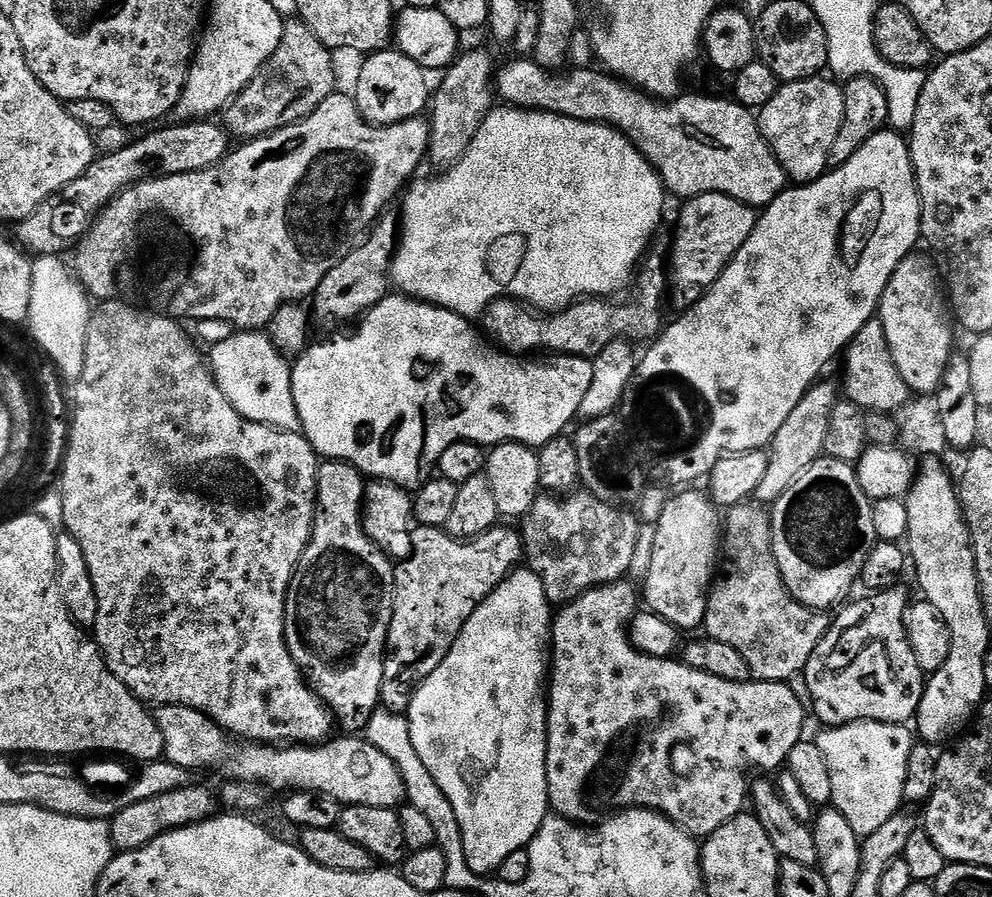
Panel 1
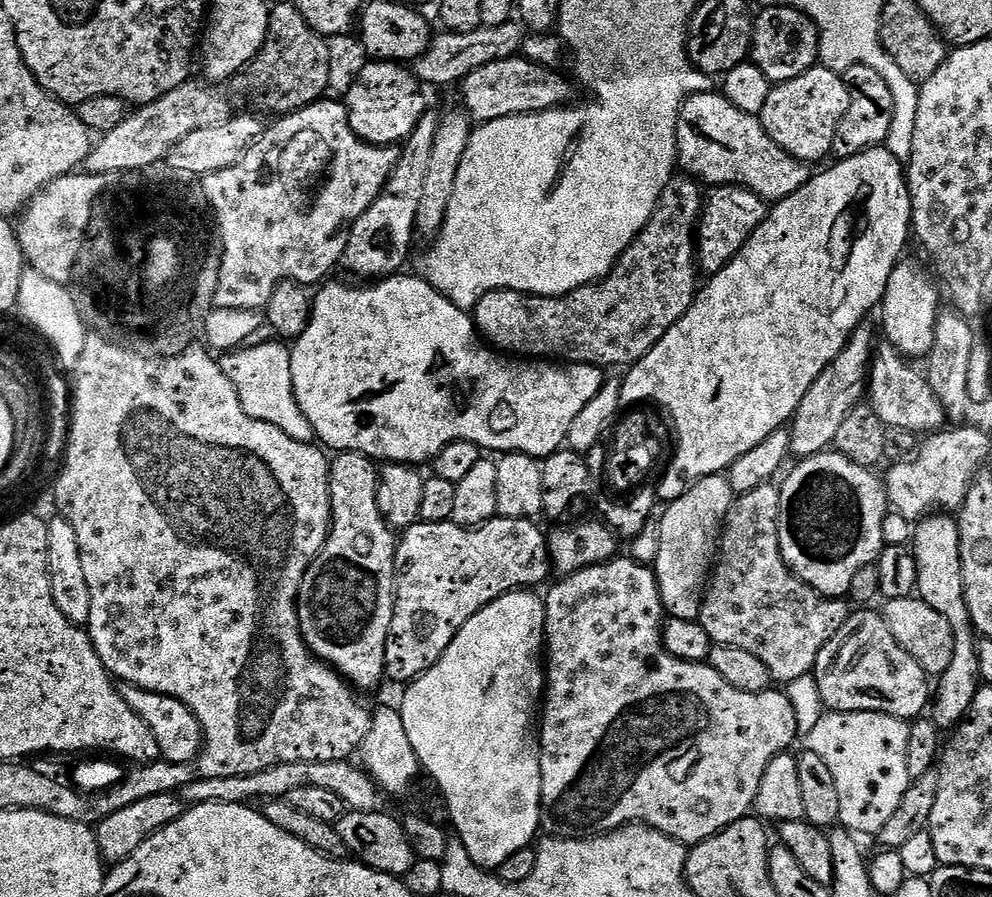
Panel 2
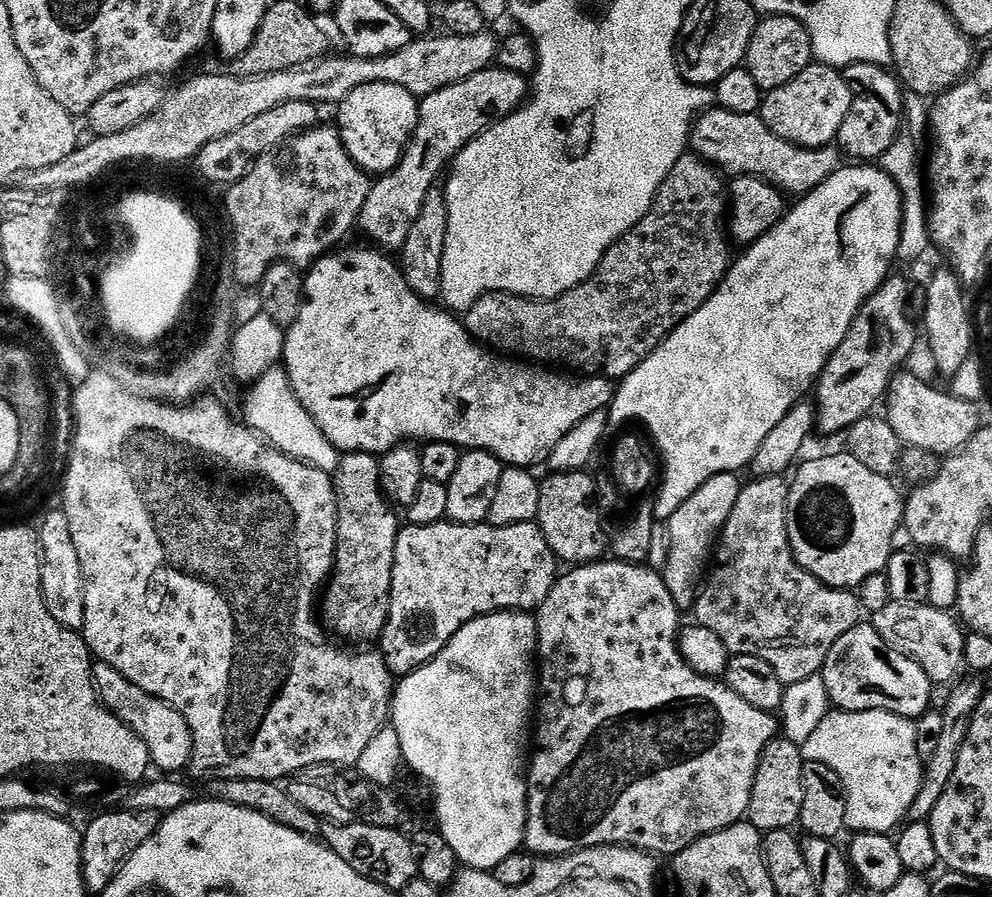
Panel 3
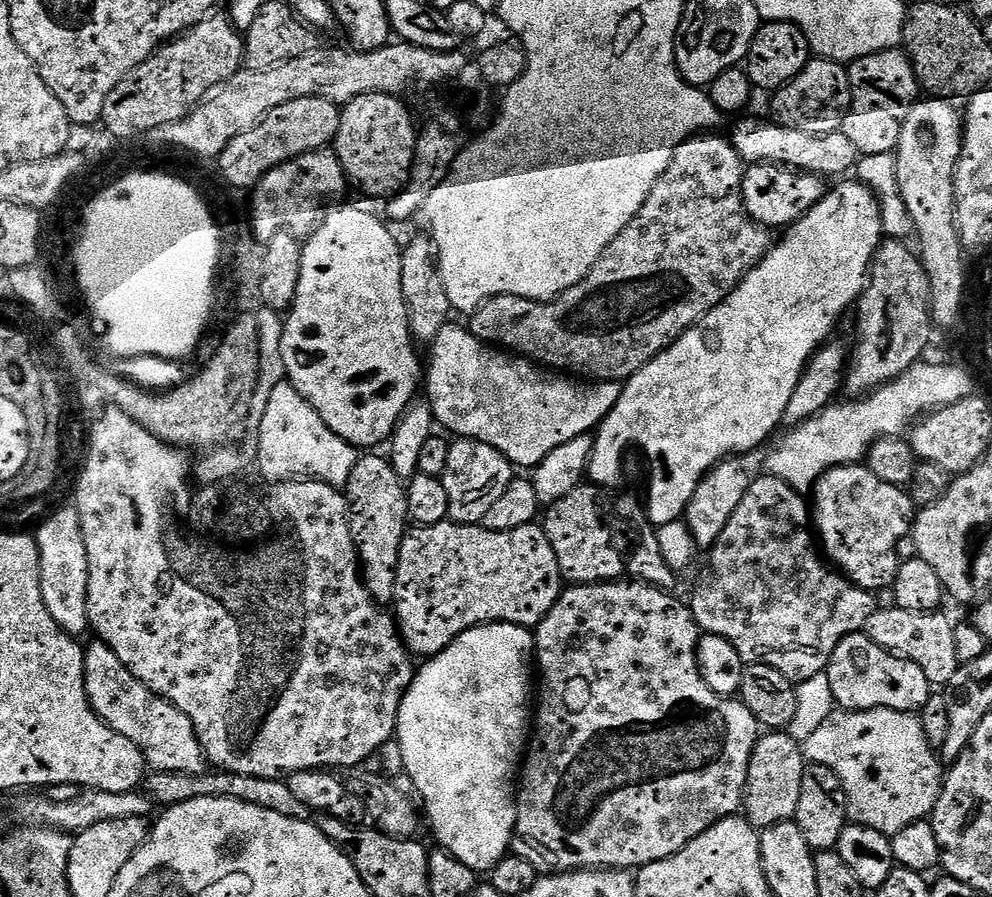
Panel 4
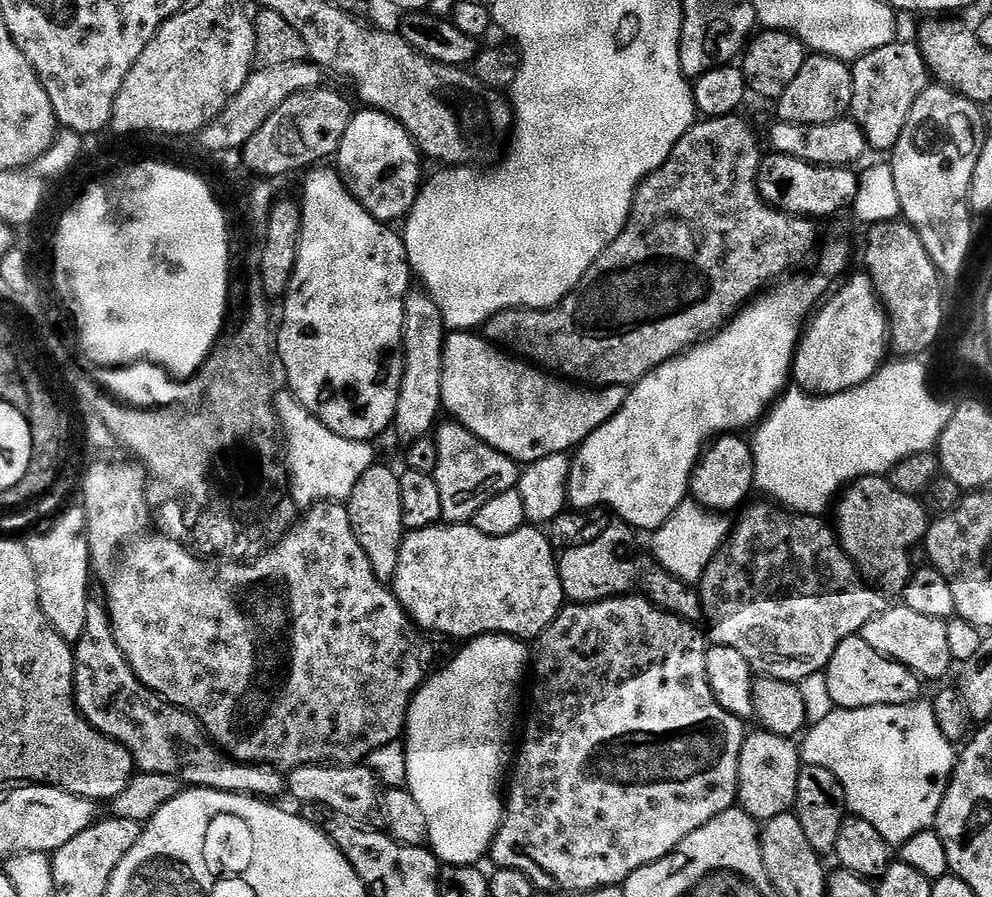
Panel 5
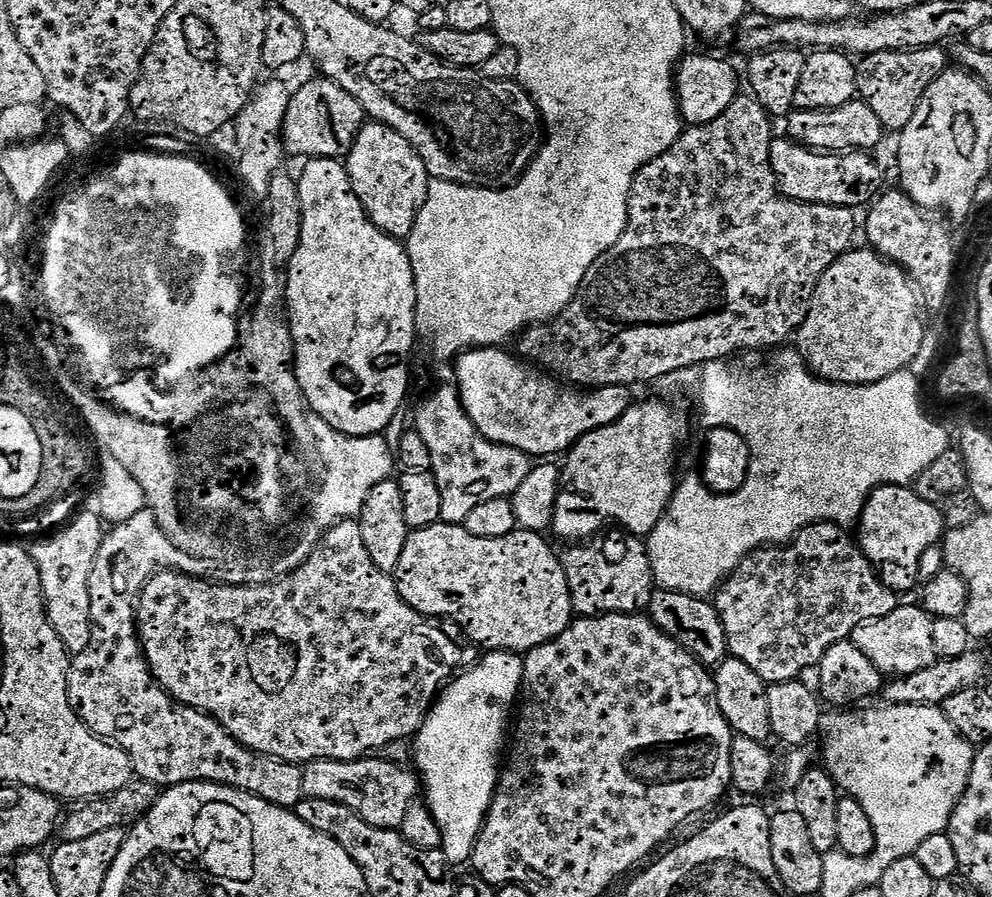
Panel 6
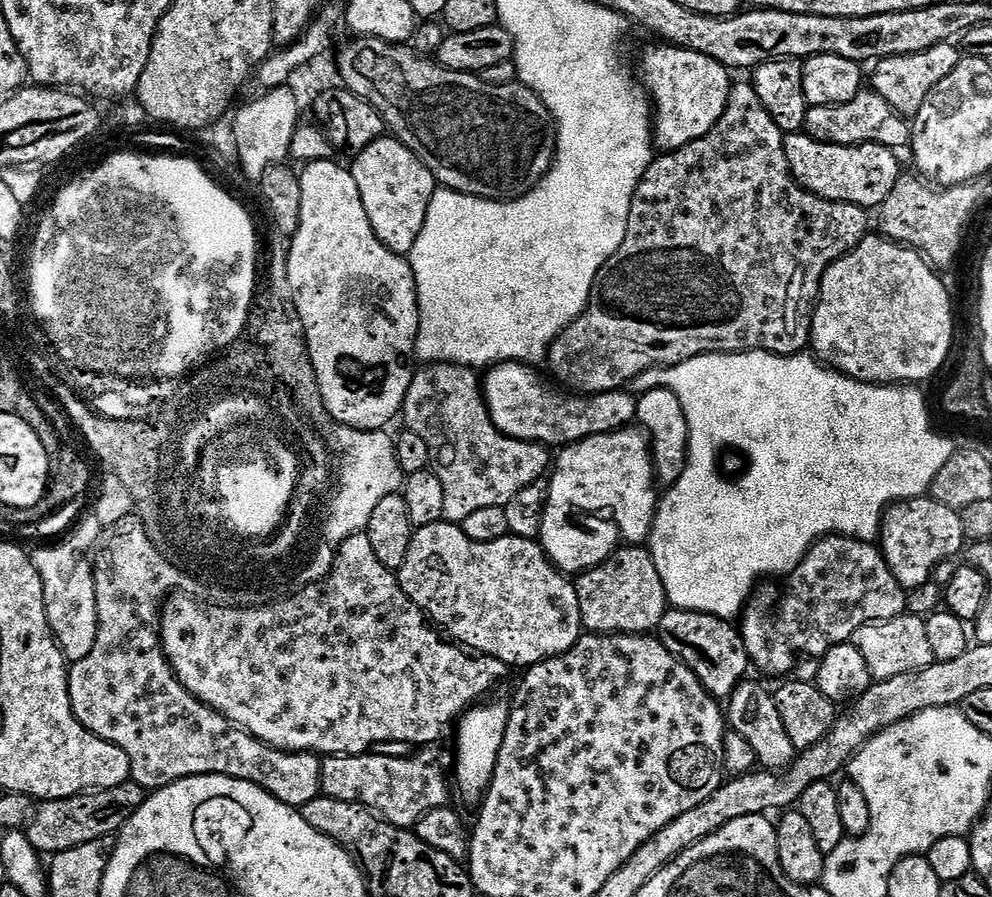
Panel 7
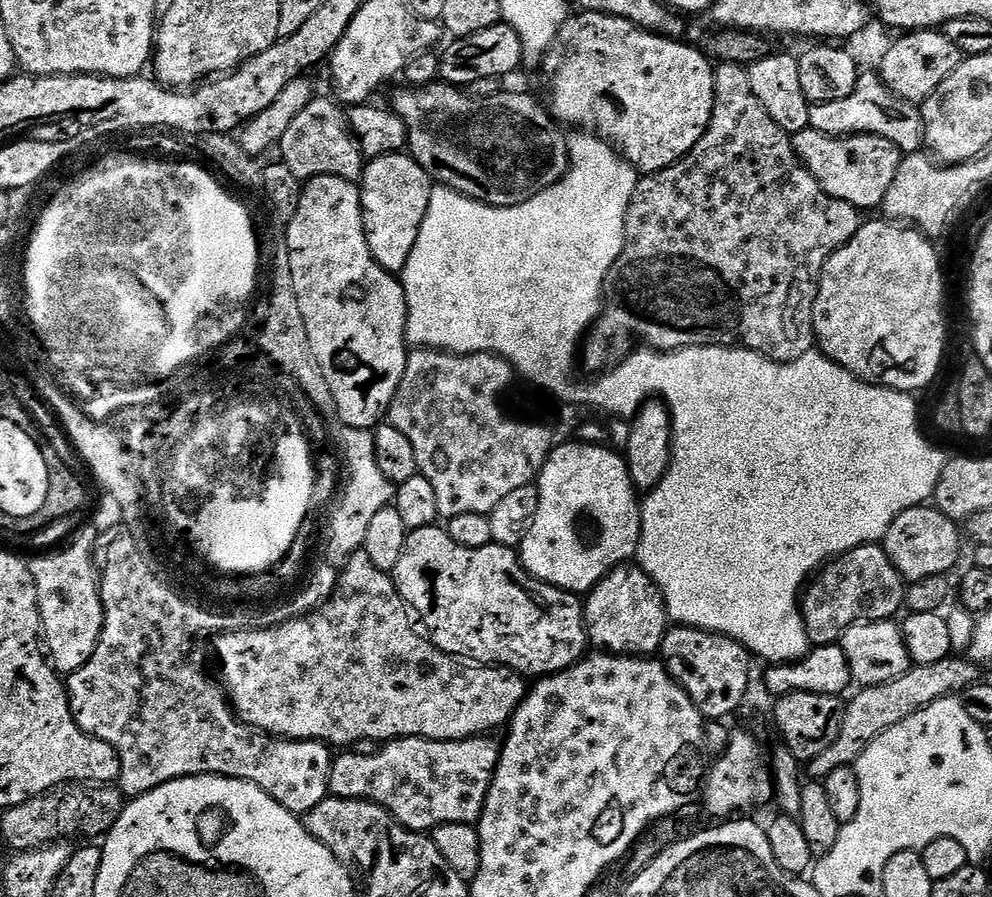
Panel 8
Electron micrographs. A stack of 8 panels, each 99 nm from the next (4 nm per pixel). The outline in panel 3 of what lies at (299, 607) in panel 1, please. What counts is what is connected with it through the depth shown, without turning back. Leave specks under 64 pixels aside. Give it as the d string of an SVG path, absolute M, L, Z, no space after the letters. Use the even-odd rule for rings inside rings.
M350 452L341 455L340 471L335 473L336 499L340 502L338 542L334 579L322 592L322 623L333 637L345 636L348 640L372 640L383 633L388 621L392 601L392 575L394 574L394 546L402 520L396 517L393 507L380 485L380 462L371 452Z

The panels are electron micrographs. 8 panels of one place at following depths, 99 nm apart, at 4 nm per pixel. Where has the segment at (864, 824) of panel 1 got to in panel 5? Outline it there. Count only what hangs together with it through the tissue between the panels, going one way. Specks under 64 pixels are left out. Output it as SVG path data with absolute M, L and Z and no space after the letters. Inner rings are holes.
M928 702L836 708L822 722L811 725L802 736L803 763L832 771L844 791L847 811L870 822L870 826L874 826L890 846L905 844L914 838L914 834L929 831L935 825L938 806L942 806L952 771L956 769L958 752L952 748L955 748L953 741L938 730L938 718Z

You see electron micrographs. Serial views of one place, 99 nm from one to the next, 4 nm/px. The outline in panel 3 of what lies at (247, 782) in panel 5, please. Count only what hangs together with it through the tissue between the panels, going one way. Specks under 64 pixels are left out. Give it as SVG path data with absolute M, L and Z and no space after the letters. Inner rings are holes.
M97 663L94 668L94 679L96 692L104 706L109 708L122 723L130 726L130 730L134 730L134 734L138 734L138 738L142 738L146 742L152 763L157 769L161 768L164 771L161 773L180 774L183 768L185 771L189 767L192 758L192 732L179 710L171 708L170 705L158 698L154 698L154 694L146 694L146 690L142 690L142 686L134 686L134 682L130 682L130 678L126 678L126 674L118 674L118 670L114 670L114 666L109 664Z

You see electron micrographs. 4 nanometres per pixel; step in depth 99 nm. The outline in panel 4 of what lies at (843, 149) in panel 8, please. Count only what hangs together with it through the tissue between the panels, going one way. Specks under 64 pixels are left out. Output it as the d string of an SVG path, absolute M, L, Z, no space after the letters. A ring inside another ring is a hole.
M749 164L744 169L742 182L744 205L756 224L769 230L787 230L822 202L826 193L824 184L812 172L797 172L780 164Z

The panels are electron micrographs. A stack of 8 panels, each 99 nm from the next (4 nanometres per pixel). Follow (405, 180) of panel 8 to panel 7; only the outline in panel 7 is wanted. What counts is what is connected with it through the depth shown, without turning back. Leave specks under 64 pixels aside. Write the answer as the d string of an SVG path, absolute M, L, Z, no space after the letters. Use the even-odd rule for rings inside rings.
M388 134L355 153L354 159L350 167L374 234L391 252L407 257L418 242L418 234L422 234L432 195L438 191L434 174L402 141Z

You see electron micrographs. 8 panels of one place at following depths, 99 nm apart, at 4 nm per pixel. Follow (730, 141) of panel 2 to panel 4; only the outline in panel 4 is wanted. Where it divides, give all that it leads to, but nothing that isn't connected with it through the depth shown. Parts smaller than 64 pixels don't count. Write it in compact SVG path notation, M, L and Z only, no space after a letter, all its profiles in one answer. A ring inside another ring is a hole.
M740 120L736 124L736 129L730 132L730 139L734 150L738 150L738 154L743 158L745 165L780 164L784 168L790 168L797 172L812 172L813 175L821 178L829 178L828 176L840 176L836 178L847 177L844 175L847 172L849 175L855 169L858 159L854 142L850 142L850 138L846 138L846 134L842 130L815 136L814 134L806 134L800 130L783 128L781 124L775 122L767 124L764 120Z

